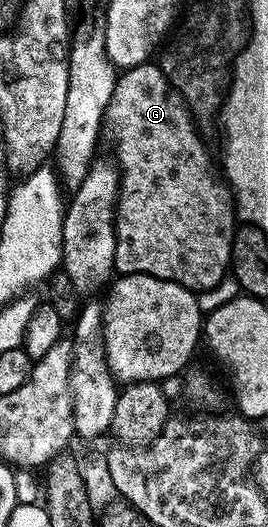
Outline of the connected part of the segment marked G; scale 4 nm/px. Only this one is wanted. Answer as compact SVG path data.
M156 62L140 63L134 67L126 67L117 76L114 85L114 93L111 95L110 104L107 105L104 115L104 130L113 138L113 147L117 150L116 166L119 168L121 190L117 193L117 206L115 208L115 222L117 225L117 244L115 245L114 272L118 276L123 275L150 275L156 279L166 279L172 283L183 285L188 291L202 293L217 287L224 281L225 275L231 271L231 249L233 248L233 233L235 230L235 204L230 188L224 182L216 183L213 180L213 167L209 164L209 155L205 152L204 143L197 137L197 131L193 128L194 120L191 112L185 106L179 92L174 91L173 86L167 81L167 77L161 71Z

